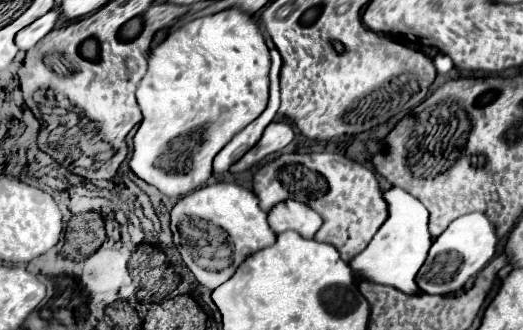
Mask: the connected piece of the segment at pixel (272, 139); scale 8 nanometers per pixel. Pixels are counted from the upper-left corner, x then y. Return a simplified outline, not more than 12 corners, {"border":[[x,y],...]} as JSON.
{"border":[[285,121],[265,127],[261,141],[241,161],[233,173],[247,171],[269,153],[281,151],[293,141],[293,127]]}

